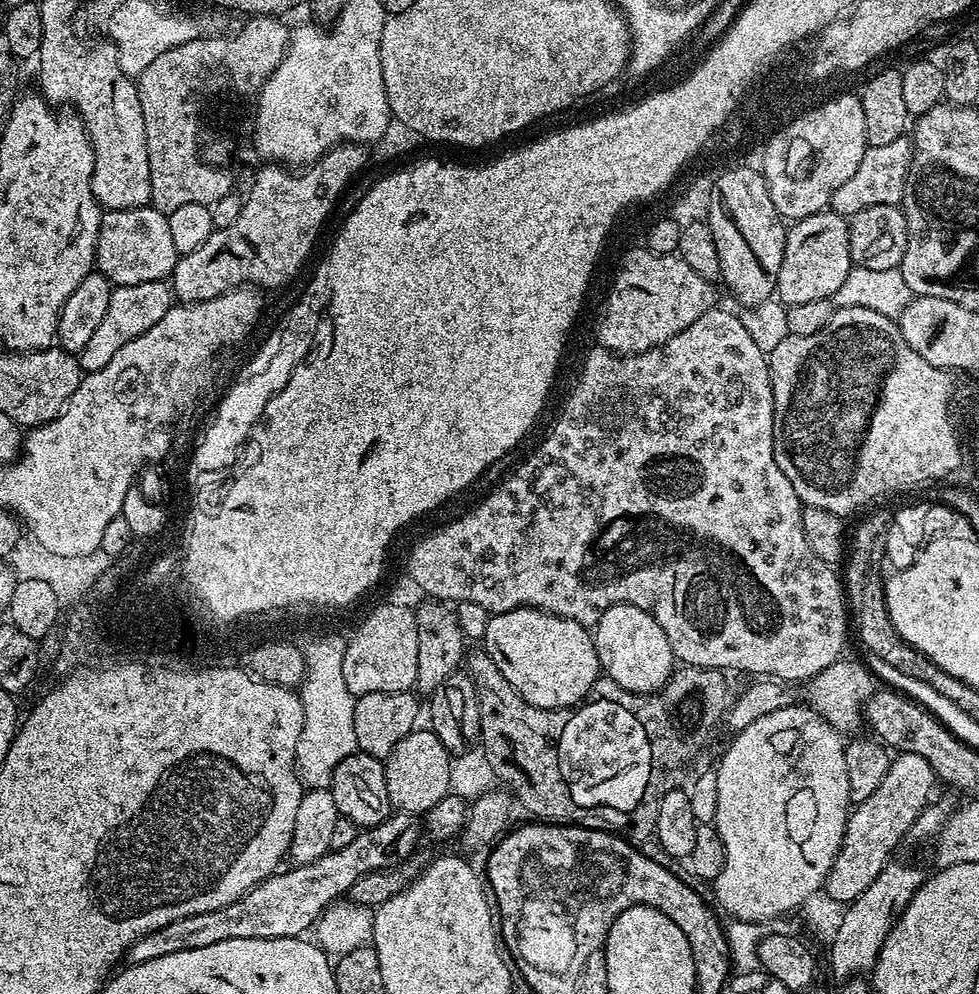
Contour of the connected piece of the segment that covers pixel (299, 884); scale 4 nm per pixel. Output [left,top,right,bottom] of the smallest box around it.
[126,811,422,965]

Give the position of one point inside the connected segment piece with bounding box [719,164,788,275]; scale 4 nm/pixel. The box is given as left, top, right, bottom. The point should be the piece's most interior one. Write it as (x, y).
(744, 188)

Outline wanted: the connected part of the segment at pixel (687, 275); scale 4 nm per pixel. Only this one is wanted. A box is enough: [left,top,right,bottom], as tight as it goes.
[600,246,717,356]

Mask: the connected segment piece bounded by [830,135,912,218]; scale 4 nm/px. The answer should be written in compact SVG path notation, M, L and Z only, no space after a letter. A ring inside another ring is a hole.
M907 135L890 142L886 146L874 146L864 151L862 162L858 164L858 170L832 195L831 211L838 215L851 218L859 216L867 208L883 209L883 204L899 205L904 199L908 171L912 165L912 142Z

